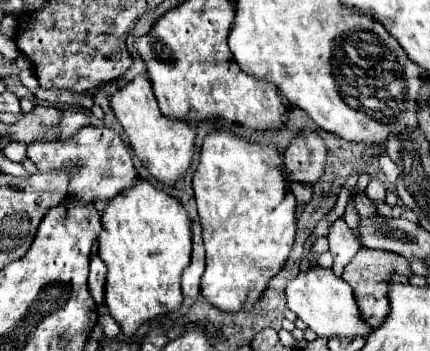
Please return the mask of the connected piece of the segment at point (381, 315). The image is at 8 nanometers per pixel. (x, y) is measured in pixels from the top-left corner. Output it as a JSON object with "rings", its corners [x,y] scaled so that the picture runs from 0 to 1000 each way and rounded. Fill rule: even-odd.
{"rings":[[[840,704],[835,721],[812,744],[807,755],[807,806],[821,823],[830,875],[840,886],[840,909],[872,937],[881,915],[891,915],[900,903],[905,886],[905,863],[900,863],[900,801],[909,795],[914,778],[933,778],[942,789],[956,789],[956,766],[947,738],[937,738],[933,726],[919,726],[909,715],[886,715],[886,709],[853,709]]]}

